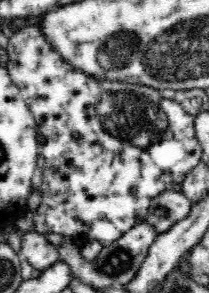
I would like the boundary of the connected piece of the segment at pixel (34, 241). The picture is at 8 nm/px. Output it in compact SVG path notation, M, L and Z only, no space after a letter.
M35 229L20 232L21 249L19 255L36 270L44 271L59 260L58 248L54 246L43 233Z

